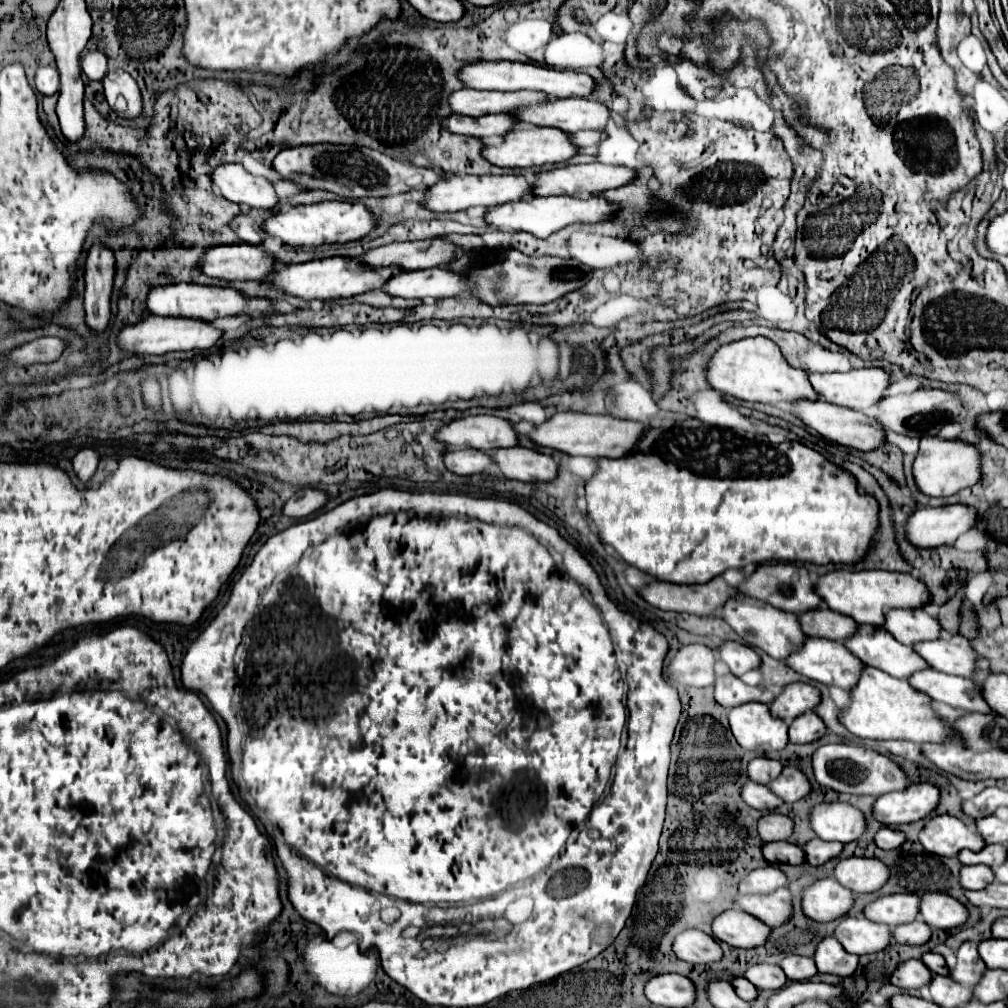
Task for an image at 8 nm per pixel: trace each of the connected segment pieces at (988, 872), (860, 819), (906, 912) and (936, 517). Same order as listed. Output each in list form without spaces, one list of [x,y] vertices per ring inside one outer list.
[[[972,865],[960,867],[960,885],[964,889],[982,889],[994,881],[992,869],[986,865]]]
[[[822,803],[808,813],[810,829],[822,841],[850,843],[864,831],[864,815],[850,803]]]
[[[884,895],[874,901],[870,901],[864,907],[864,917],[874,923],[884,923],[890,927],[896,927],[898,923],[910,923],[918,915],[918,895]]]
[[[948,505],[938,509],[918,509],[904,525],[904,535],[912,547],[934,549],[956,541],[972,529],[976,511],[964,505]]]

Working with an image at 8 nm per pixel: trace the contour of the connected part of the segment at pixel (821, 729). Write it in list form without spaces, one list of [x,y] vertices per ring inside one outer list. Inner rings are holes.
[[[806,711],[796,721],[792,721],[788,735],[790,743],[812,743],[826,733],[826,725],[814,711]]]

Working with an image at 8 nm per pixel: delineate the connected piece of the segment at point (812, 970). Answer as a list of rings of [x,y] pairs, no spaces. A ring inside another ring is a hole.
[[[786,955],[780,961],[780,967],[784,969],[784,973],[790,981],[806,981],[812,975],[816,975],[816,965],[814,965],[814,959],[810,959],[810,957]]]

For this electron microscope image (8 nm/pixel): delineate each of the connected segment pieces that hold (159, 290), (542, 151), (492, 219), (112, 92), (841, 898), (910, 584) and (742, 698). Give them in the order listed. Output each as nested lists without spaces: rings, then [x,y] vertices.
[[[176,283],[176,285],[162,285],[154,287],[148,293],[146,299],[148,313],[160,315],[160,317],[190,317],[200,321],[210,321],[216,317],[228,317],[228,315],[262,315],[272,309],[272,301],[268,299],[246,299],[234,289],[222,289],[222,287],[204,287],[204,285],[192,285],[192,283]]]
[[[532,127],[532,129],[512,129],[502,137],[500,145],[486,143],[482,155],[488,163],[496,167],[534,167],[546,163],[562,163],[576,153],[576,147],[568,141],[564,131],[552,127]]]
[[[592,195],[590,199],[574,199],[574,197],[534,197],[530,201],[512,201],[504,205],[496,205],[484,213],[484,221],[490,227],[510,227],[514,231],[526,231],[534,237],[548,237],[550,233],[572,225],[572,223],[600,223],[616,213],[616,205],[606,203],[602,197]]]
[[[110,69],[104,79],[104,95],[108,105],[120,115],[134,119],[140,115],[142,109],[142,99],[140,99],[140,89],[136,81],[124,71],[124,69]]]
[[[820,879],[802,891],[802,911],[814,921],[832,921],[842,917],[854,903],[852,893],[836,879]]]
[[[836,569],[814,583],[814,593],[832,609],[842,615],[852,617],[856,623],[882,625],[884,613],[892,607],[922,607],[928,603],[928,591],[922,581],[910,573],[890,573],[890,571],[846,571]]]
[[[726,673],[726,675],[716,677],[716,683],[714,683],[714,699],[722,707],[736,707],[736,705],[742,705],[742,703],[748,703],[748,701],[758,701],[758,703],[770,705],[772,699],[774,699],[774,695],[768,689],[746,685],[736,675]]]

